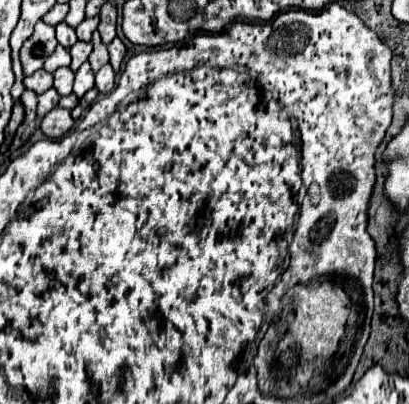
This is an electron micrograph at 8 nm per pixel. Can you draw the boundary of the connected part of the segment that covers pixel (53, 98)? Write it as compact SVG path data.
M49 88L45 90L41 96L39 96L39 106L37 106L37 116L43 118L49 110L53 110L55 106L59 106L59 92L55 88Z

